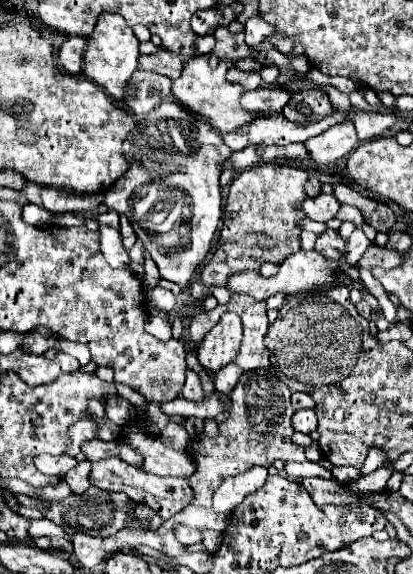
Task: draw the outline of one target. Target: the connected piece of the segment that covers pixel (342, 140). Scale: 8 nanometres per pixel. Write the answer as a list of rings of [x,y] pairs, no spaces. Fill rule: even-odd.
[[[346,121],[346,123],[334,125],[324,133],[308,139],[304,145],[310,159],[316,165],[332,165],[334,161],[346,157],[358,145],[354,123]]]

